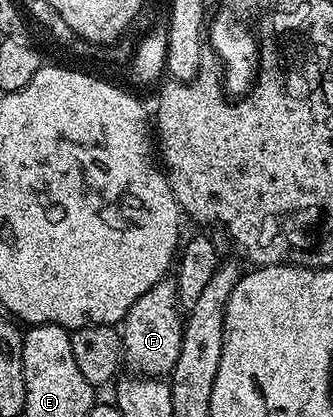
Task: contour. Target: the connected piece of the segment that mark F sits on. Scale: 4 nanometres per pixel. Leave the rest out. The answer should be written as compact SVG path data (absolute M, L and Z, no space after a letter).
M165 277L130 305L122 324L122 355L133 372L164 377L172 372L182 349L184 319L176 298L176 284Z

